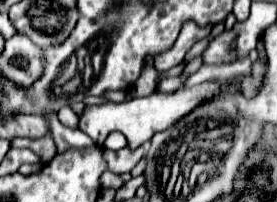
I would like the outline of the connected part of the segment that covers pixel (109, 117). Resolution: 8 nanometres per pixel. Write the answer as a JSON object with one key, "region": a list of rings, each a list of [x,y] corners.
{"region":[[[203,82],[193,88],[183,88],[173,94],[151,94],[145,98],[131,98],[121,104],[99,104],[99,106],[85,106],[85,110],[79,114],[79,130],[83,130],[95,144],[103,144],[103,140],[111,132],[121,132],[127,138],[129,150],[137,150],[145,142],[153,138],[153,134],[163,132],[177,124],[181,118],[191,114],[197,106],[213,100],[223,90],[223,84],[217,86],[217,82]]]}

